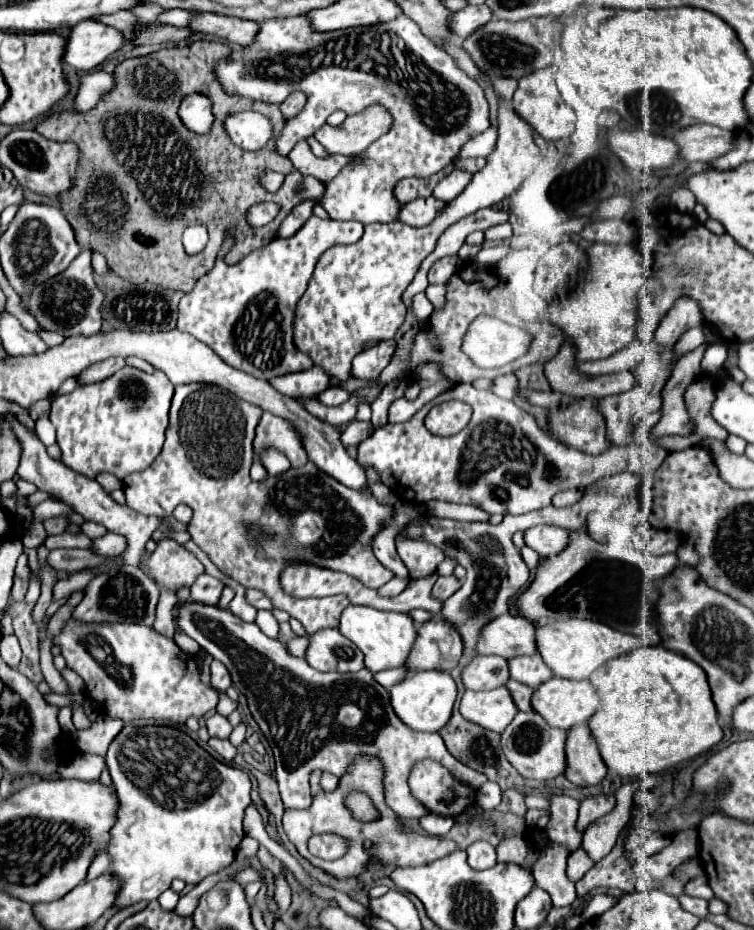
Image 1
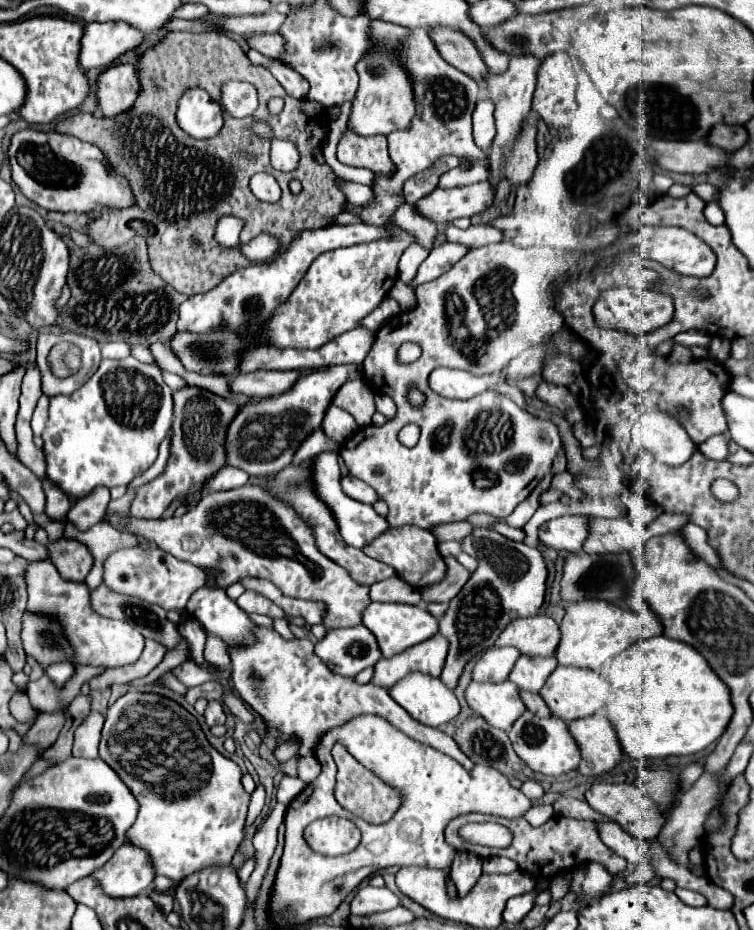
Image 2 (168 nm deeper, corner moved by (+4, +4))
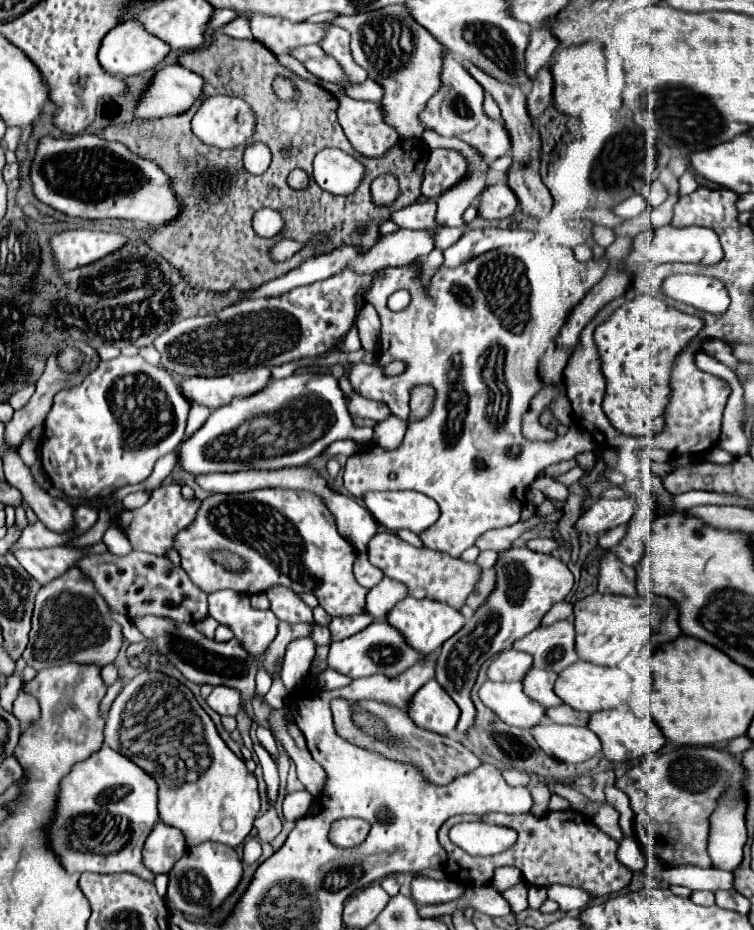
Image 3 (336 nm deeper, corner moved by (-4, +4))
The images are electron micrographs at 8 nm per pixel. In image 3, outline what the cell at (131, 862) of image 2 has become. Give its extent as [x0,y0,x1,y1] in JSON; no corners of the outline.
[144,822,184,874]

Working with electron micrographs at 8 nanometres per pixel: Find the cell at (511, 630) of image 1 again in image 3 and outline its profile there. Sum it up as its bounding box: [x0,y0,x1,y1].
[514,620,580,672]

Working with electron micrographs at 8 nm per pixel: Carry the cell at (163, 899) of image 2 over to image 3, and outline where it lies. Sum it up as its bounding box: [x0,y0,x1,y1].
[50,746,158,880]

